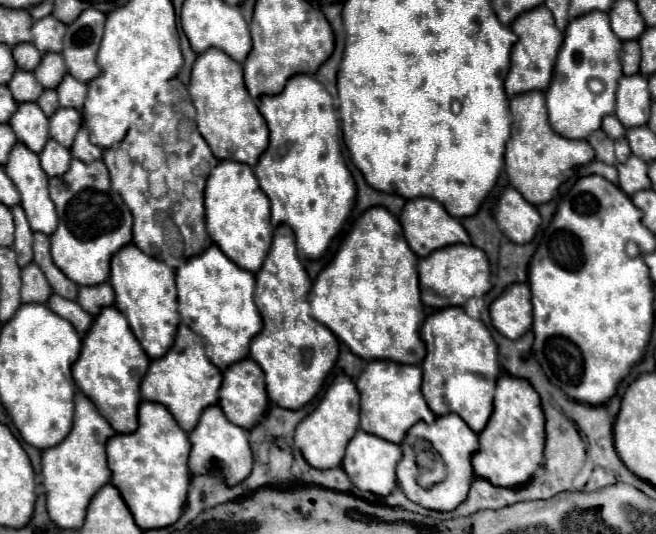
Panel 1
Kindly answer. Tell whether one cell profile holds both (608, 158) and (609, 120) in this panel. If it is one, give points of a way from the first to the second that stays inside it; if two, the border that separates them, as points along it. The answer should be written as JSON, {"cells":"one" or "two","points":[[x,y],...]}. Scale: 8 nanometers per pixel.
{"cells":"two","points":[[601,129],[603,129],[603,132],[605,132],[605,134],[609,136],[611,140],[614,141]]}

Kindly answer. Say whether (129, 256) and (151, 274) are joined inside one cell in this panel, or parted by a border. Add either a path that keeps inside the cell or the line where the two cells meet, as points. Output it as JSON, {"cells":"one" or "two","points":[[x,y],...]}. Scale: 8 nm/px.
{"cells":"one","points":[[145,274]]}

